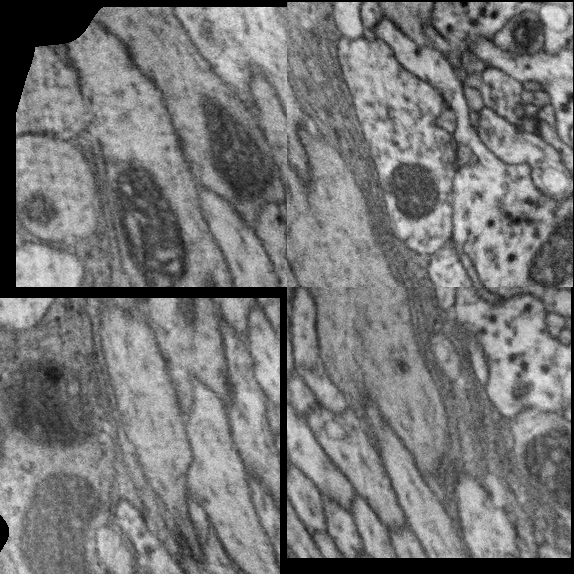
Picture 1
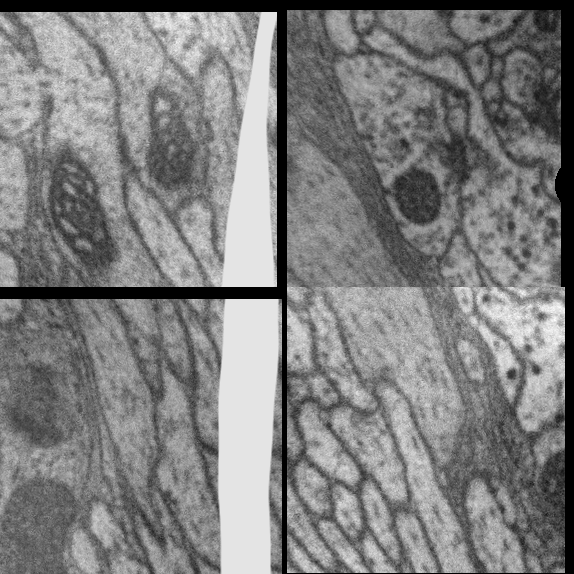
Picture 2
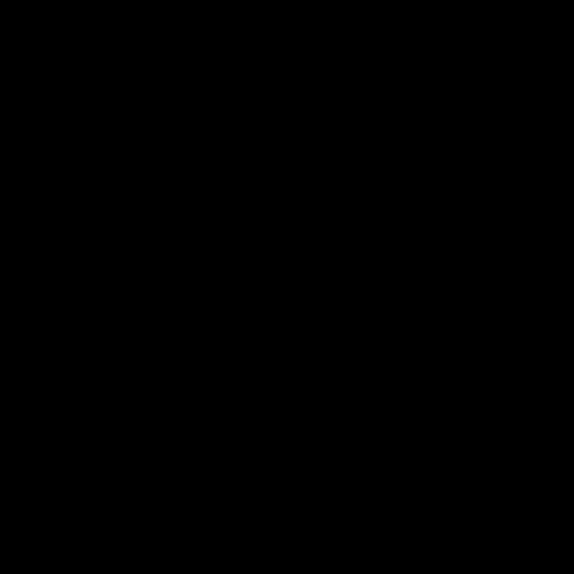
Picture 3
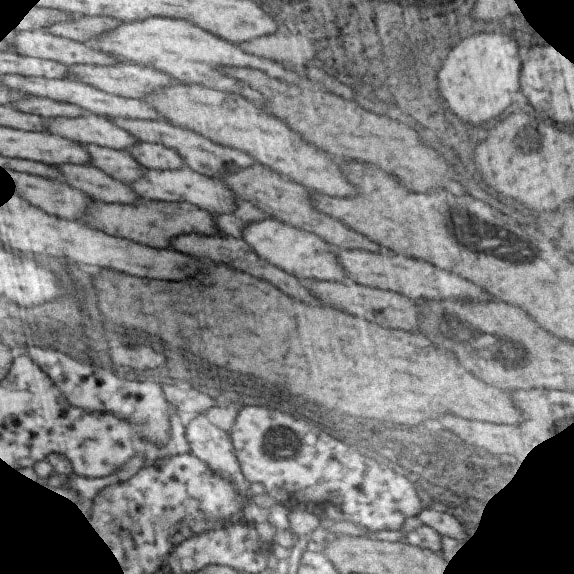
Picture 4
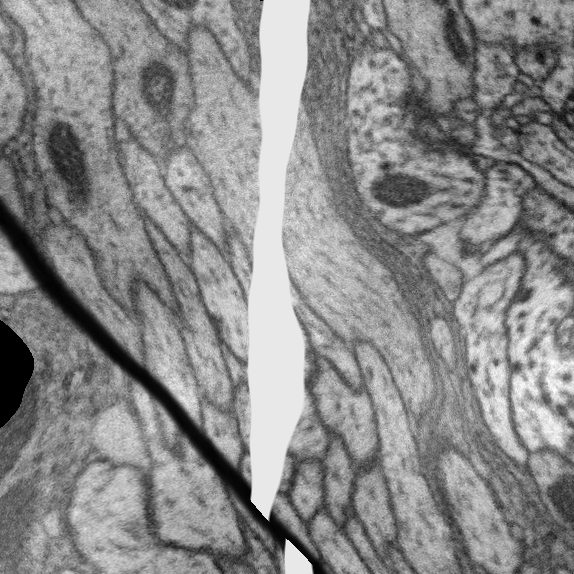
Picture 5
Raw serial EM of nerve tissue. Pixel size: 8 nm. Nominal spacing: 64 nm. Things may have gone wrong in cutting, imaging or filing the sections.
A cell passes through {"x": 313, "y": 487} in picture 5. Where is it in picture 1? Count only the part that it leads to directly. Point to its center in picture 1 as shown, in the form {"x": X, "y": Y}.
{"x": 342, "y": 528}

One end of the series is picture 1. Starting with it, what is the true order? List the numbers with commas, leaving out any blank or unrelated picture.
1, 2, 4, 5

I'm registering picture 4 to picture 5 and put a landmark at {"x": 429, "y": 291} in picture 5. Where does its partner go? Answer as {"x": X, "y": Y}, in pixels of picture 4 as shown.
{"x": 192, "y": 377}

